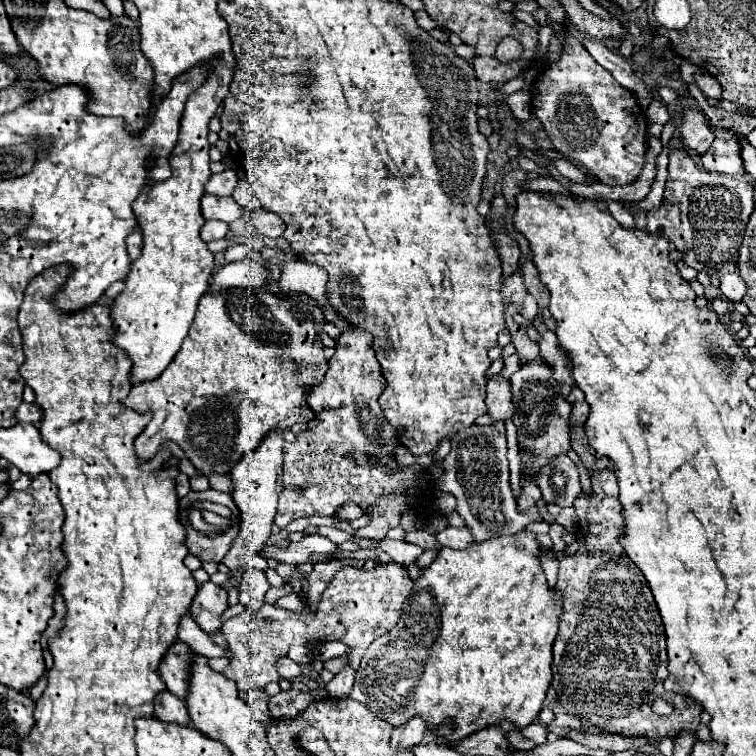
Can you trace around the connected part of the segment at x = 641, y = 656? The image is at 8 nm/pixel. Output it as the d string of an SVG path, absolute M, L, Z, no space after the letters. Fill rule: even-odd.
M607 468L599 470L599 474L591 474L591 490L591 494L581 492L573 504L579 516L575 532L579 550L559 562L559 578L555 586L565 594L565 614L559 618L559 634L553 644L553 690L557 692L559 704L567 714L583 718L591 726L597 726L609 734L657 740L663 736L675 738L683 730L695 732L699 726L699 714L703 706L695 702L695 710L691 710L691 706L685 704L685 696L671 694L663 688L663 680L667 678L665 626L655 606L651 588L643 578L643 572L635 566L635 562L627 558L619 542L619 538L623 536L625 518L623 506L619 502L619 486L615 472ZM661 696L665 696L665 700L675 706L673 714L659 716L653 712L651 704Z

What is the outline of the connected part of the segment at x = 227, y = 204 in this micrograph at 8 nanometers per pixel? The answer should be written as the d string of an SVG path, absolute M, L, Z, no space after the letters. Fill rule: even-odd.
M205 194L201 198L201 212L205 216L205 220L223 220L223 222L233 222L233 220L239 220L243 216L243 210L239 208L237 200L235 198L219 198L219 196L213 196L213 194Z

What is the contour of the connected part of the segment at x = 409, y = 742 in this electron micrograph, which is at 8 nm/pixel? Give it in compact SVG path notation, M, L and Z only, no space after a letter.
M413 718L411 722L405 722L403 726L395 726L391 732L391 746L393 748L411 748L417 742L423 742L427 732L427 724L421 722L421 718Z

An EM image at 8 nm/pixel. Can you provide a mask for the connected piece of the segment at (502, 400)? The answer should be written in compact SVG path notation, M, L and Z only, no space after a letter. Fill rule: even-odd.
M495 374L487 384L487 408L495 420L509 420L513 416L509 380Z

